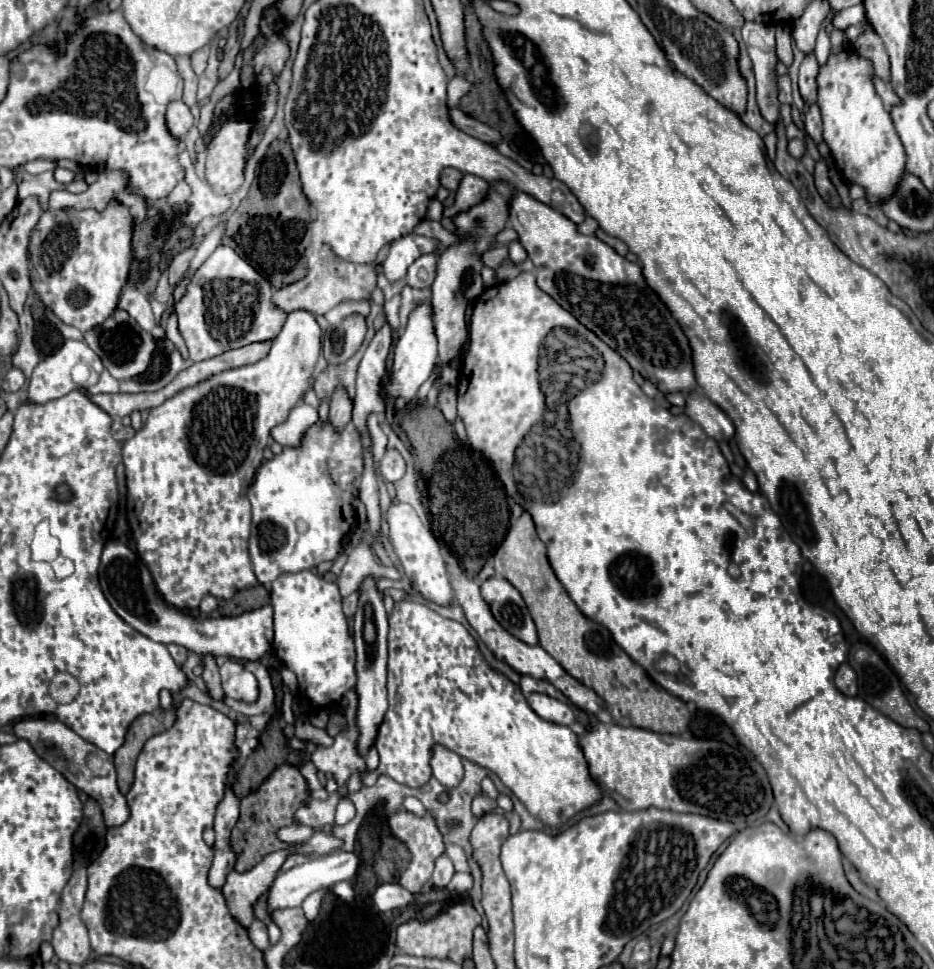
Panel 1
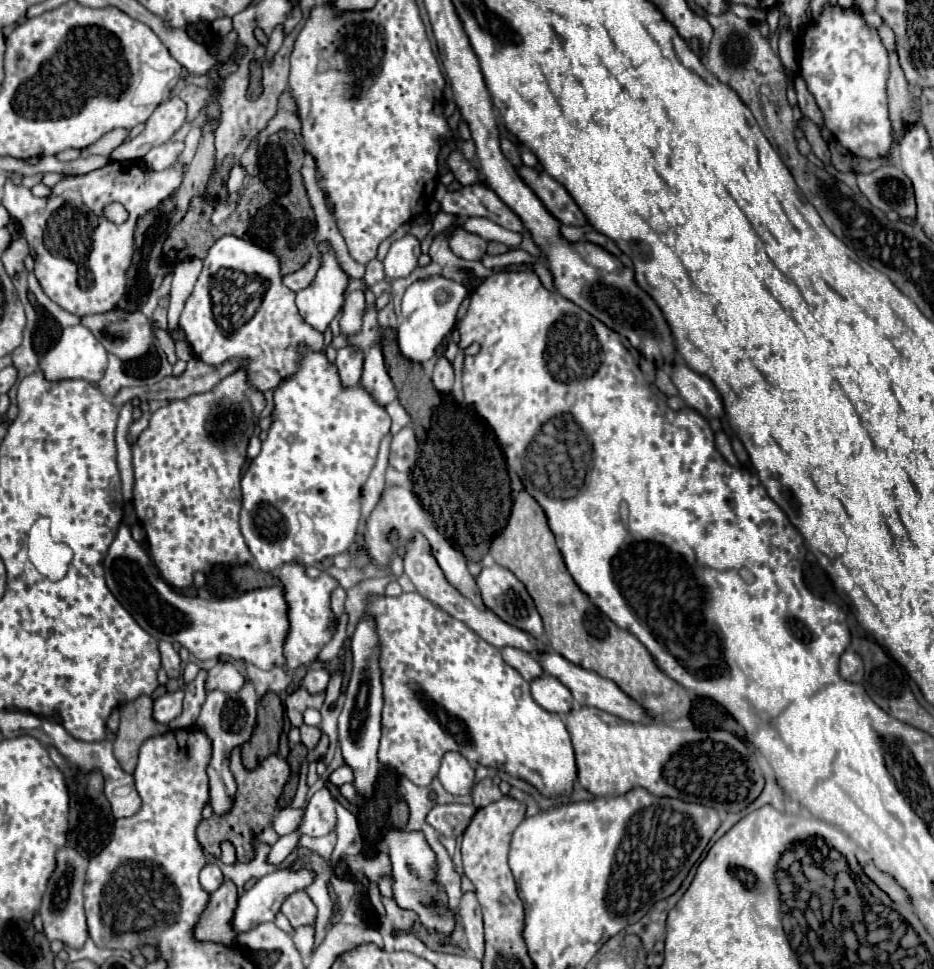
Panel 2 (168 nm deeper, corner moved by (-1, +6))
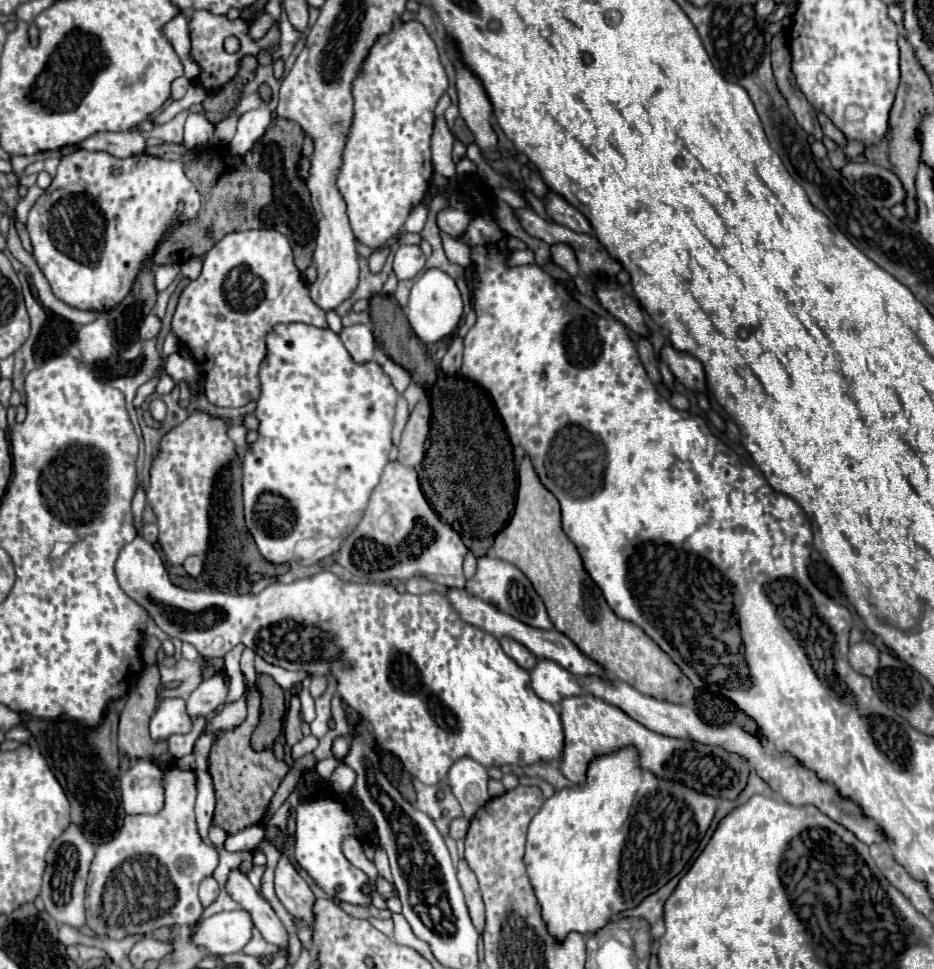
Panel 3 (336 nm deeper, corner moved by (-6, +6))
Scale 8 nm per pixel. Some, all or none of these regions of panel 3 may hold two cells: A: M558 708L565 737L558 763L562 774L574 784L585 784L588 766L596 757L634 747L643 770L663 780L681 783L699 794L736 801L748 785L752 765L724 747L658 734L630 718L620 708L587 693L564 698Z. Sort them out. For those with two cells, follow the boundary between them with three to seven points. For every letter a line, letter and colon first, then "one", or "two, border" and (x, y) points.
A: one

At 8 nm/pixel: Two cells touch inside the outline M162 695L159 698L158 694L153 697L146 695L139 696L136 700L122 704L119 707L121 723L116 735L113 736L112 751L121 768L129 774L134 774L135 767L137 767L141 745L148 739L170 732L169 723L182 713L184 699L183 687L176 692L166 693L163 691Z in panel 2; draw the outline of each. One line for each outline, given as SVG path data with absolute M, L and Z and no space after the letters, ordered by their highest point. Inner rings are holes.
M183 687L176 692L162 692L163 696L158 694L153 696L153 719L157 723L169 725L182 713L184 689Z
M139 696L119 709L121 723L113 736L112 751L121 768L134 774L141 745L148 739L170 732L170 728L153 719L153 697Z

